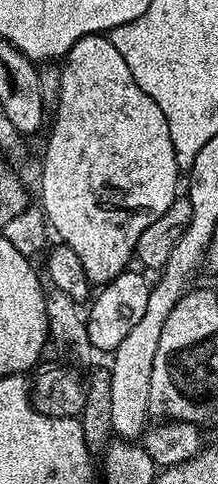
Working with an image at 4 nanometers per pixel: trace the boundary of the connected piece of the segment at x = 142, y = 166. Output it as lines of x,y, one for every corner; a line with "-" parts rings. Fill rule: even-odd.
107,34
87,35
82,37
68,51
62,60
60,67
61,73
61,91
58,97
58,103
54,112
56,120
52,123
52,132
48,135
48,144
44,147
44,157
42,156
42,166
40,168
40,178
38,188
40,187
39,206
47,216
47,222
51,230
56,231
59,242
64,243
74,253
78,253
82,260
82,269
86,269
86,277
93,285
103,285
109,283
114,277
118,277
129,266
137,254
139,238
154,221
158,221
166,213
172,203
178,196
176,190
176,174
181,174
182,169
176,163
176,154
174,153
174,141
170,141
170,125
166,125
166,117
162,117
162,109
154,105
154,97
146,97
142,89
134,81
134,73
130,73
130,65
122,58
122,53
114,49
111,38

